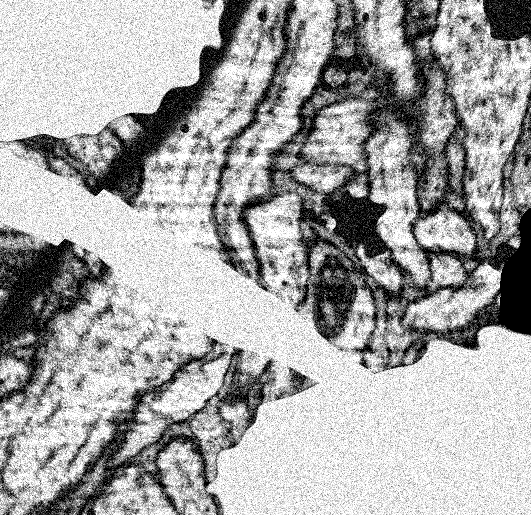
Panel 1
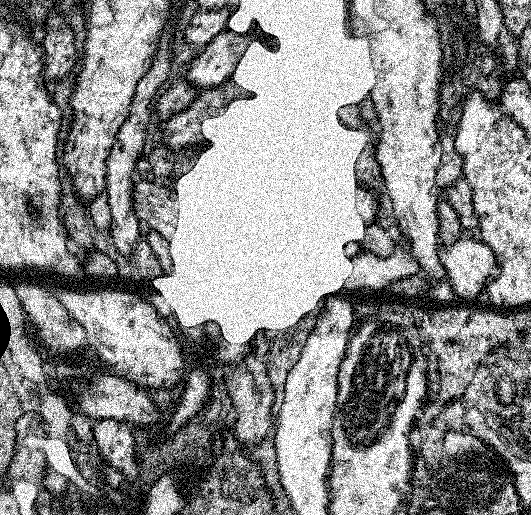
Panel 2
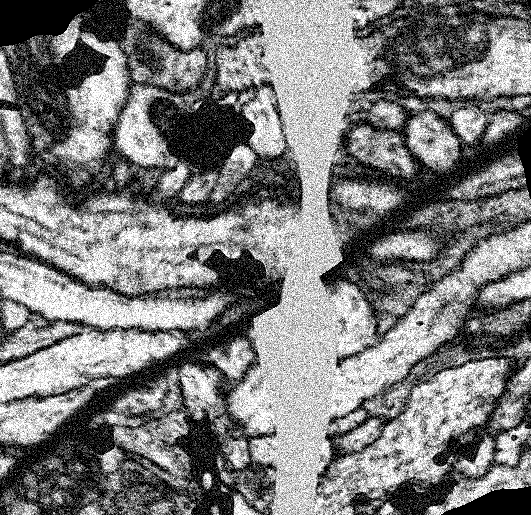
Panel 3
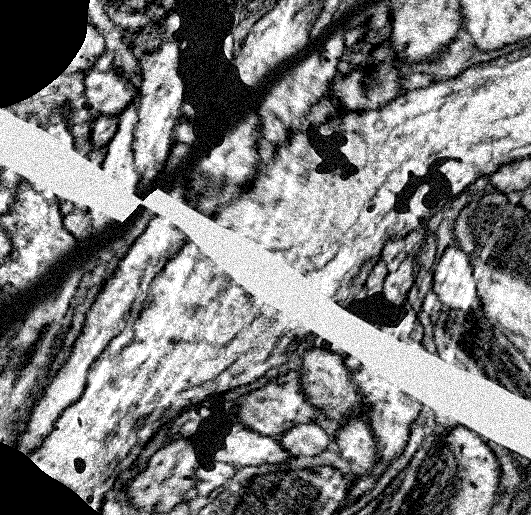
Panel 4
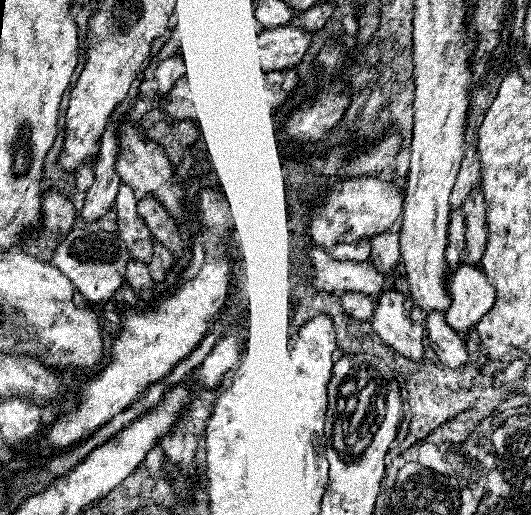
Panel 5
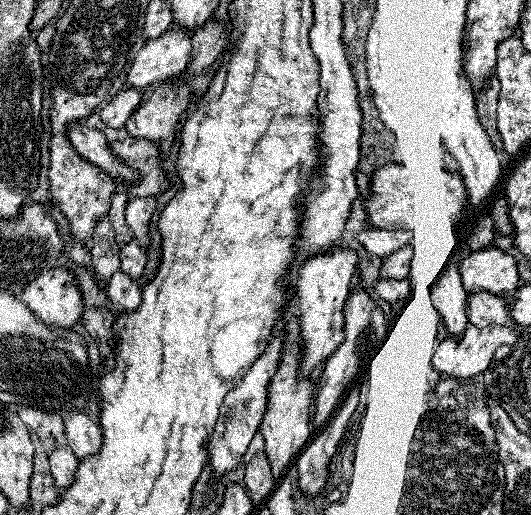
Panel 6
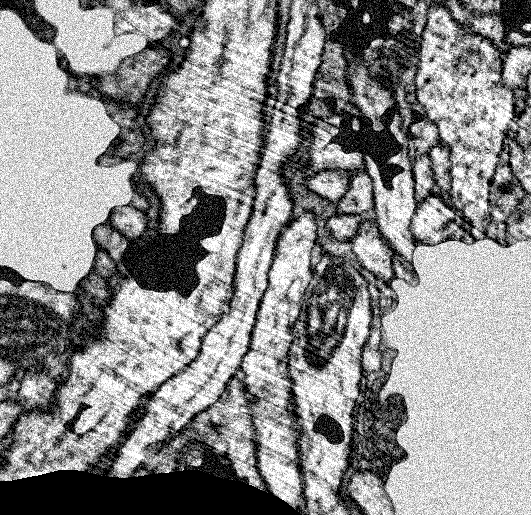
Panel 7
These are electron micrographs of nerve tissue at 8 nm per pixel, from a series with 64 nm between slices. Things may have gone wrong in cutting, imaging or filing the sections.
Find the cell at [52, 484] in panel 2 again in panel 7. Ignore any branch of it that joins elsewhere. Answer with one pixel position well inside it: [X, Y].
[0, 420]

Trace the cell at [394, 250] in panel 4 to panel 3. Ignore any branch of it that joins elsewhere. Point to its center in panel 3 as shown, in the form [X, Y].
[173, 181]

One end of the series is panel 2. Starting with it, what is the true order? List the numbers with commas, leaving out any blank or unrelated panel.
2, 5, 3, 7, 1, 6, 4

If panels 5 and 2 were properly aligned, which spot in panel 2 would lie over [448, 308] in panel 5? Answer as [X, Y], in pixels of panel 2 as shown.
[458, 283]

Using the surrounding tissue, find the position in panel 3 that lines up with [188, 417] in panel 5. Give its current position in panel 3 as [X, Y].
[71, 319]

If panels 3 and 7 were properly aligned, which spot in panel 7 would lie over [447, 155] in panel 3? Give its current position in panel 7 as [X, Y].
[161, 15]

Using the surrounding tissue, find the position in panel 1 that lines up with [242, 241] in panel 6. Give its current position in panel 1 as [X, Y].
[190, 160]

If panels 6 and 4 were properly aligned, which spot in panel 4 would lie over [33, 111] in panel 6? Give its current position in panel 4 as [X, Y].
[380, 499]

